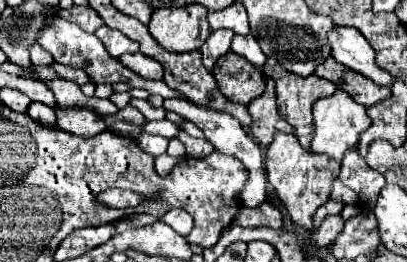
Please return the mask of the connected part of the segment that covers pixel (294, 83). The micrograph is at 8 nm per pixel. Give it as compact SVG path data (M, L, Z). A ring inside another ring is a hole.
M269 57L263 65L263 73L269 73L271 79L275 79L277 85L277 105L279 105L279 113L281 117L291 123L295 127L295 135L299 137L301 145L305 149L309 149L309 141L313 135L313 123L311 123L311 105L317 97L325 97L329 93L335 91L335 85L327 79L321 79L317 75L309 75L309 77L297 77L293 73L289 73L275 57ZM307 89L307 91L305 91Z

